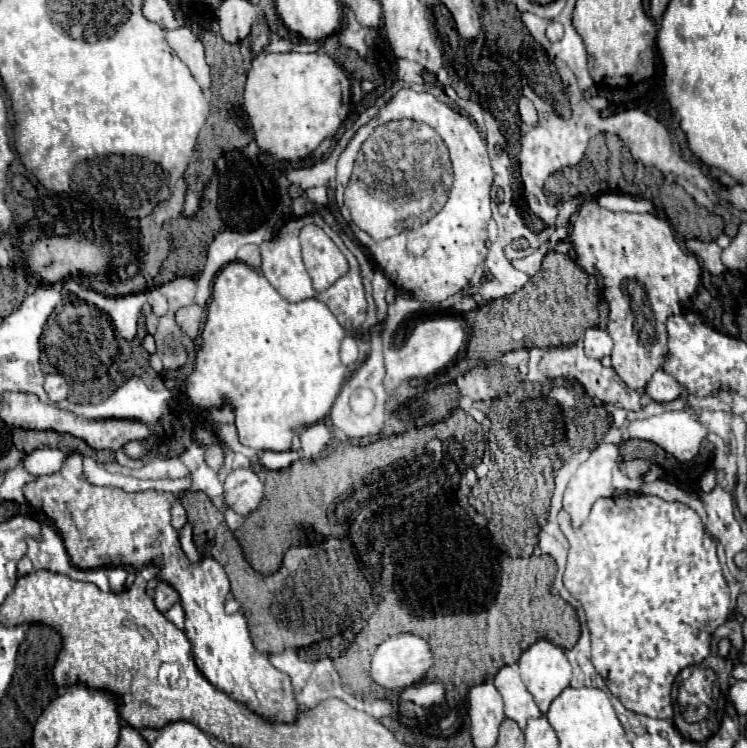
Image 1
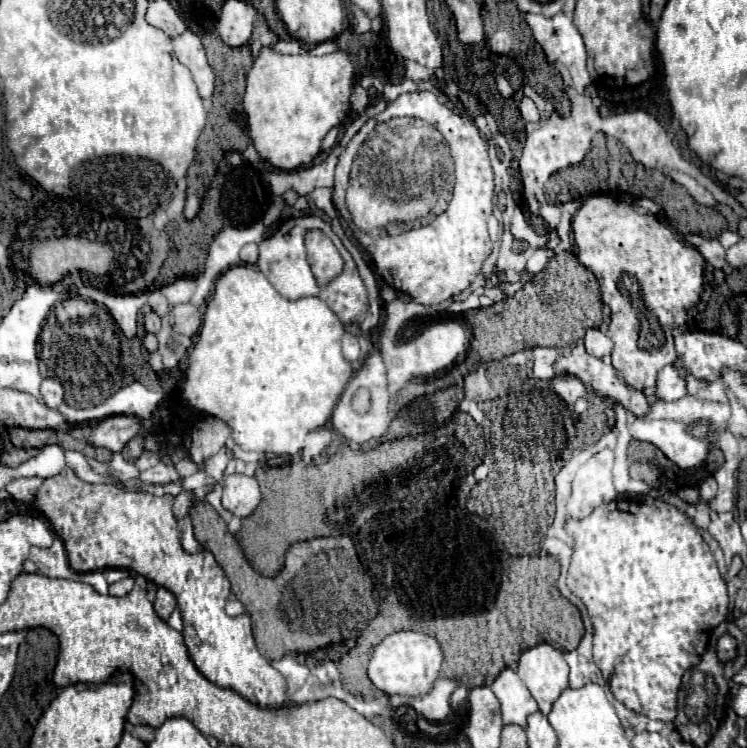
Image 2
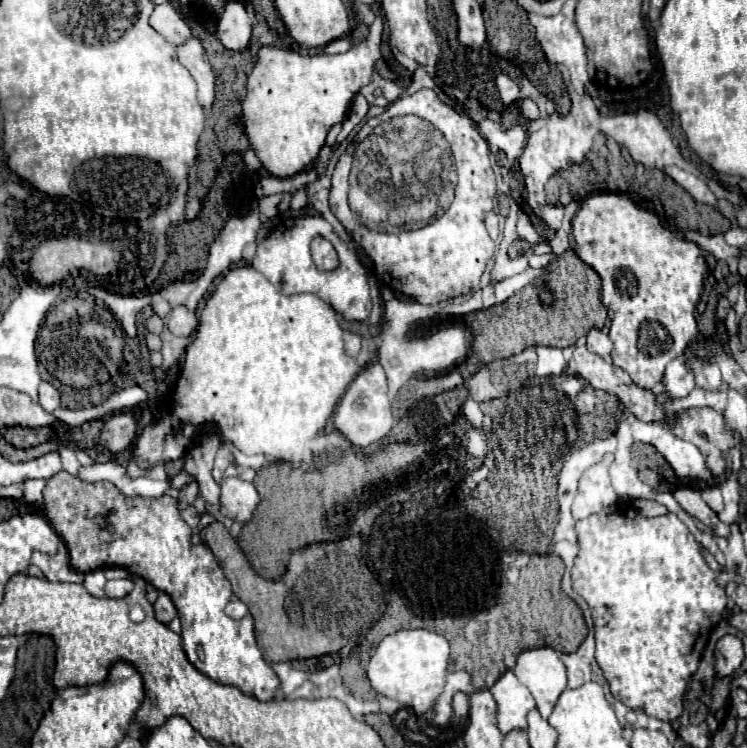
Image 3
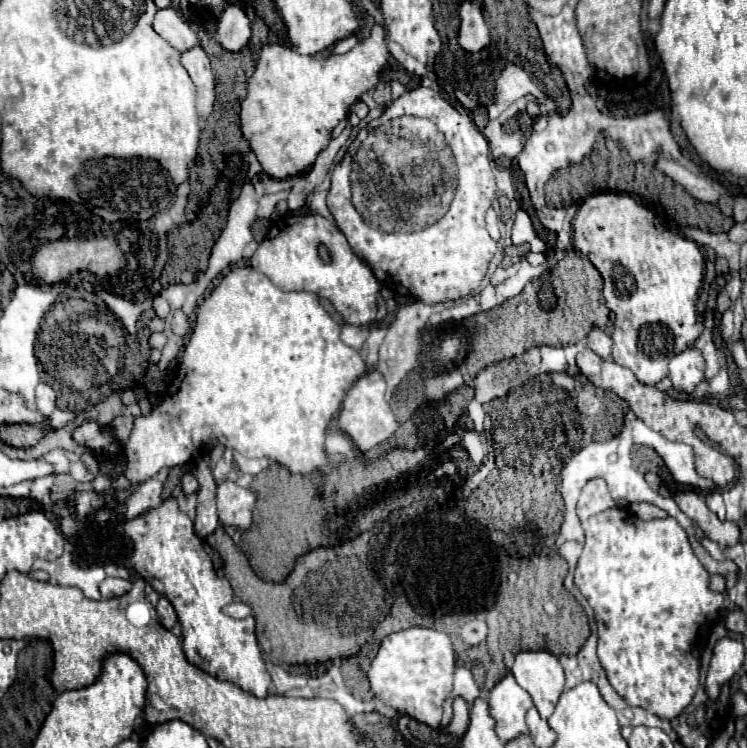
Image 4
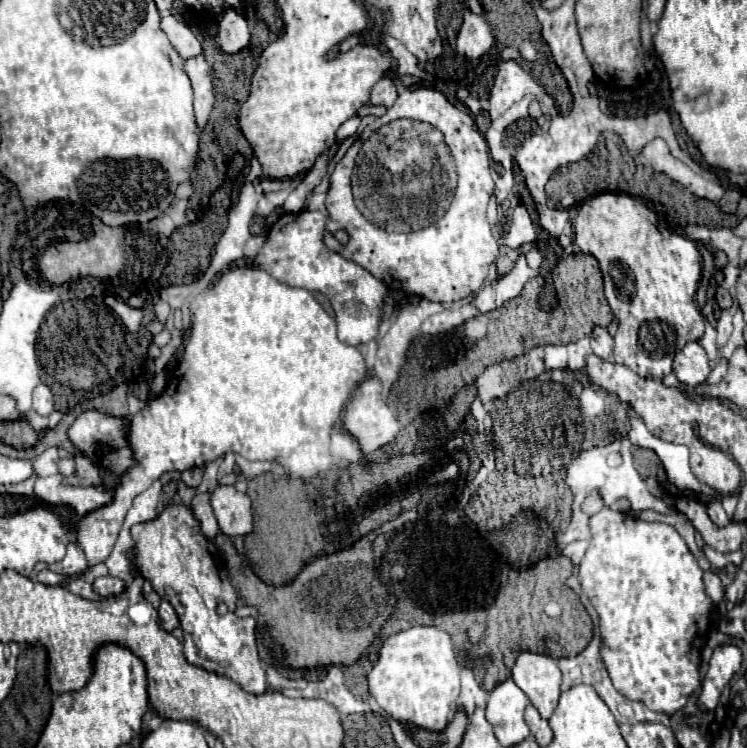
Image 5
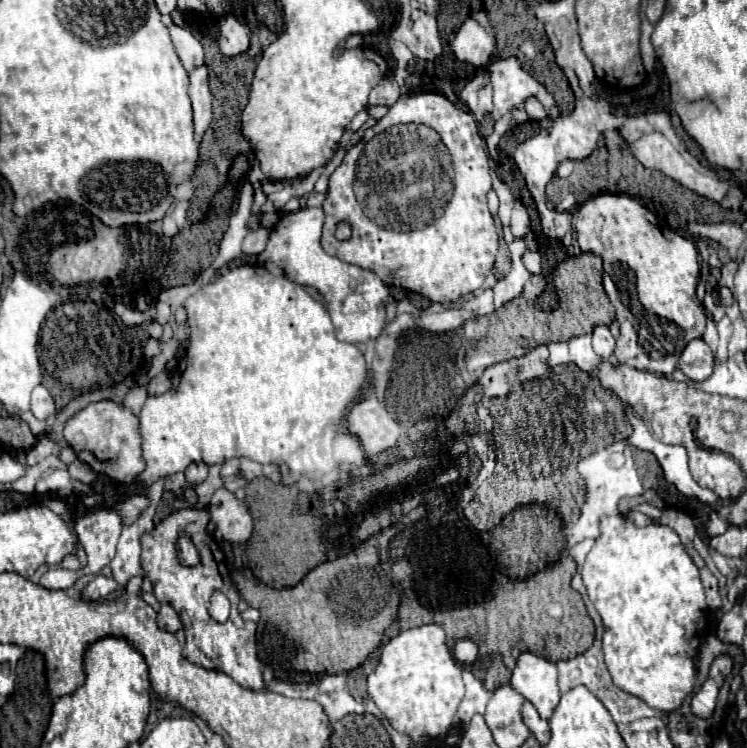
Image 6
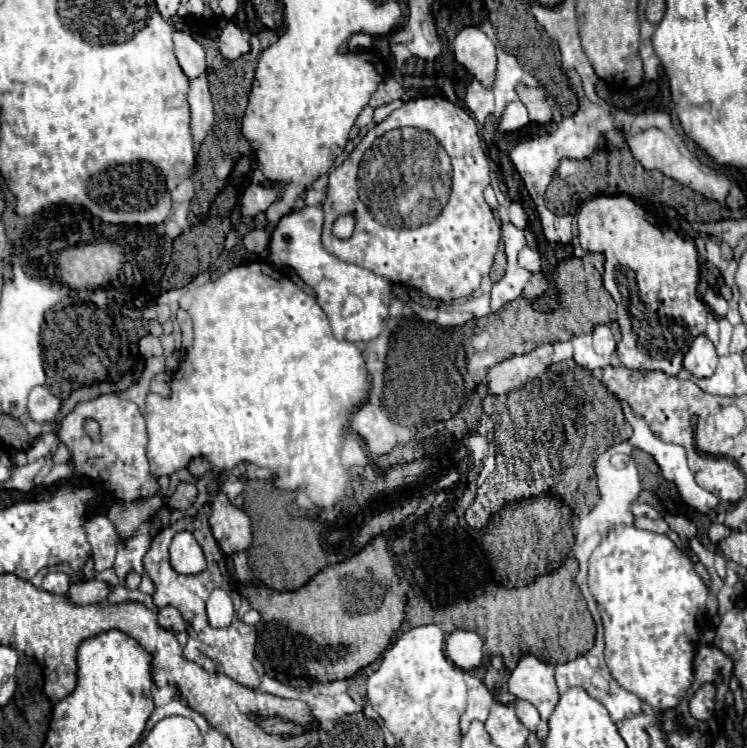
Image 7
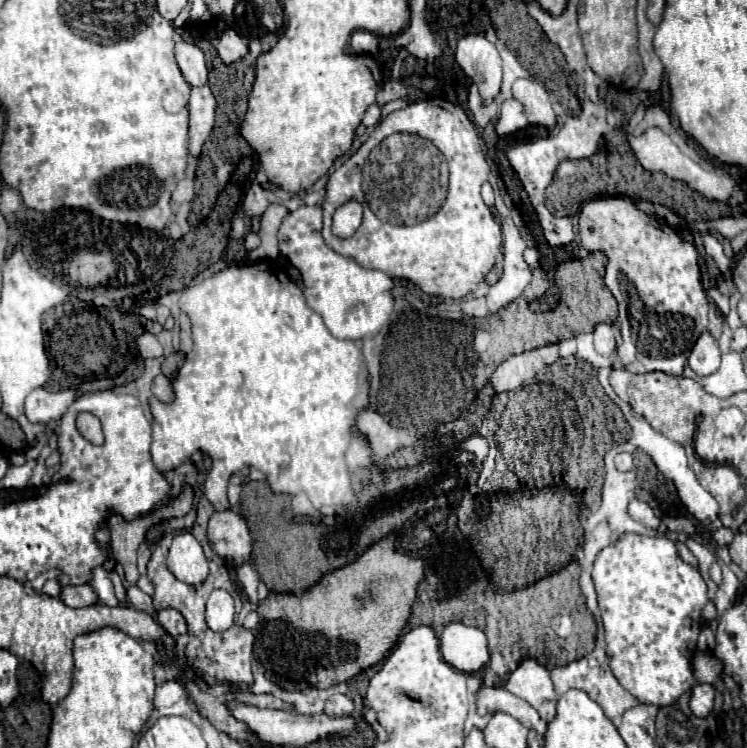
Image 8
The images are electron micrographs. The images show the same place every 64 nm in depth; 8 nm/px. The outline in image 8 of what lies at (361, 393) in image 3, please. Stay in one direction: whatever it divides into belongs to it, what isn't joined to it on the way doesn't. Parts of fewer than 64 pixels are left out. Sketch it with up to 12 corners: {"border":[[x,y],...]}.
{"border":[[364,410],[356,426],[374,456],[396,454],[400,434],[378,412]]}

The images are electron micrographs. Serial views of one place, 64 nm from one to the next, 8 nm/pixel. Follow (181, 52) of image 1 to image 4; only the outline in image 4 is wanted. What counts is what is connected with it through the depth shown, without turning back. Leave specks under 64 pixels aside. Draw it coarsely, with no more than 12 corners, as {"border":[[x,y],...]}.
{"border":[[200,46],[182,54],[198,90],[198,116],[206,120],[214,106],[214,74]]}

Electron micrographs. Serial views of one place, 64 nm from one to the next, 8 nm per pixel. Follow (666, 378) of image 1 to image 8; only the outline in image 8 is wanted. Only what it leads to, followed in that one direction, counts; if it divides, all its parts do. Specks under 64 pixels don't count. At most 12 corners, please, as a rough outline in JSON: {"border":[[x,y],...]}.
{"border":[[708,330],[690,352],[688,364],[700,376],[720,368],[718,340]]}

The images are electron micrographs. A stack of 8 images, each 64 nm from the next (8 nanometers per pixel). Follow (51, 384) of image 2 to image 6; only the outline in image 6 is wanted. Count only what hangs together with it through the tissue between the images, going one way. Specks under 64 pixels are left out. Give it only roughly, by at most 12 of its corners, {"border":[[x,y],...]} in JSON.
{"border":[[44,386],[32,392],[30,410],[38,420],[56,414],[54,398]]}

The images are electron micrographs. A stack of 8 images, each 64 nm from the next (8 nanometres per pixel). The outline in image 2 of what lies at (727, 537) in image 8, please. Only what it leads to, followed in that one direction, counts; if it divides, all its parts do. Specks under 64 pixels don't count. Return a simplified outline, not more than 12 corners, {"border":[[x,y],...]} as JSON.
{"border":[[712,476],[700,484],[700,498],[712,502],[718,484]]}

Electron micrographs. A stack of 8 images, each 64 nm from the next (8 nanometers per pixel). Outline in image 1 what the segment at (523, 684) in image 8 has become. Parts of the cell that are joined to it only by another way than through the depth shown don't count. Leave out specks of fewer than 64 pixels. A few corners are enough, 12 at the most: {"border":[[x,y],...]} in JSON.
{"border":[[538,640],[518,666],[540,712],[570,684],[564,650]]}

